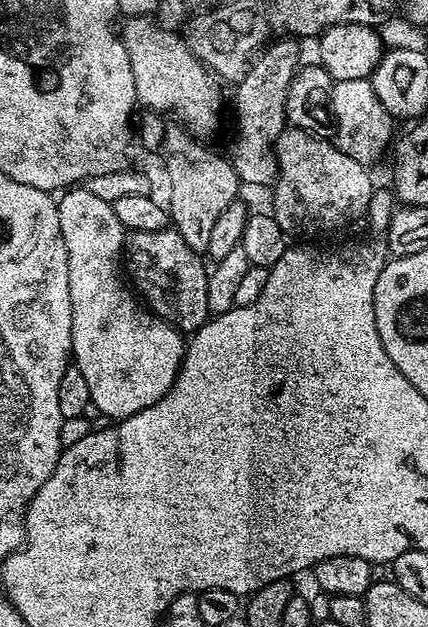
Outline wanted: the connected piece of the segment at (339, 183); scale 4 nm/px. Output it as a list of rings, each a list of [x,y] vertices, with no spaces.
[[[295,127],[285,128],[276,140],[277,176],[273,184],[274,199],[271,212],[284,233],[290,237],[306,233],[320,233],[340,229],[367,214],[374,184],[367,166],[358,163],[329,140],[309,134]]]

